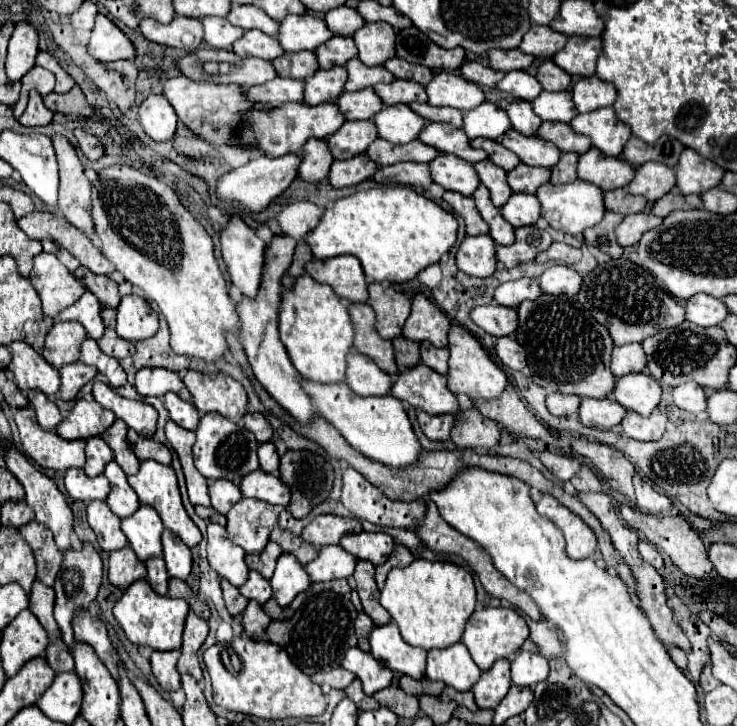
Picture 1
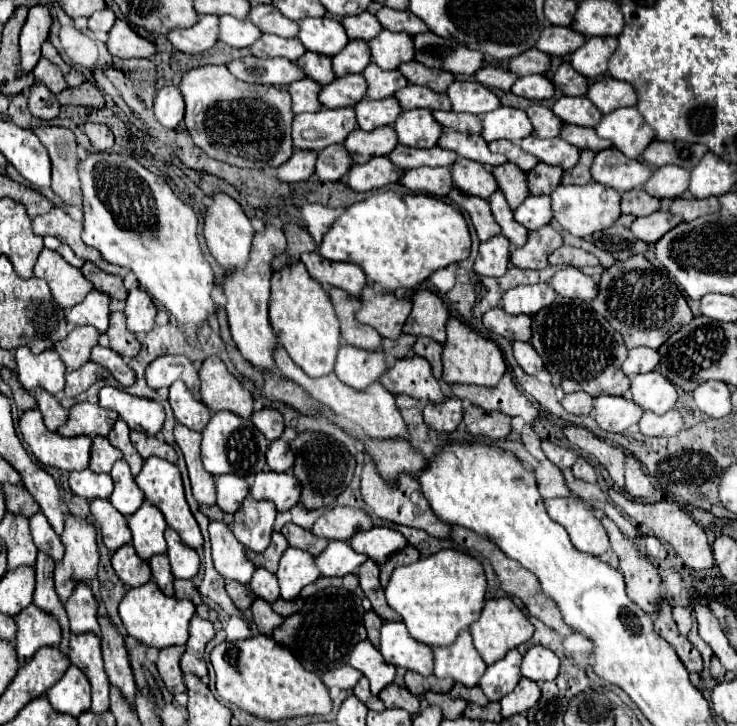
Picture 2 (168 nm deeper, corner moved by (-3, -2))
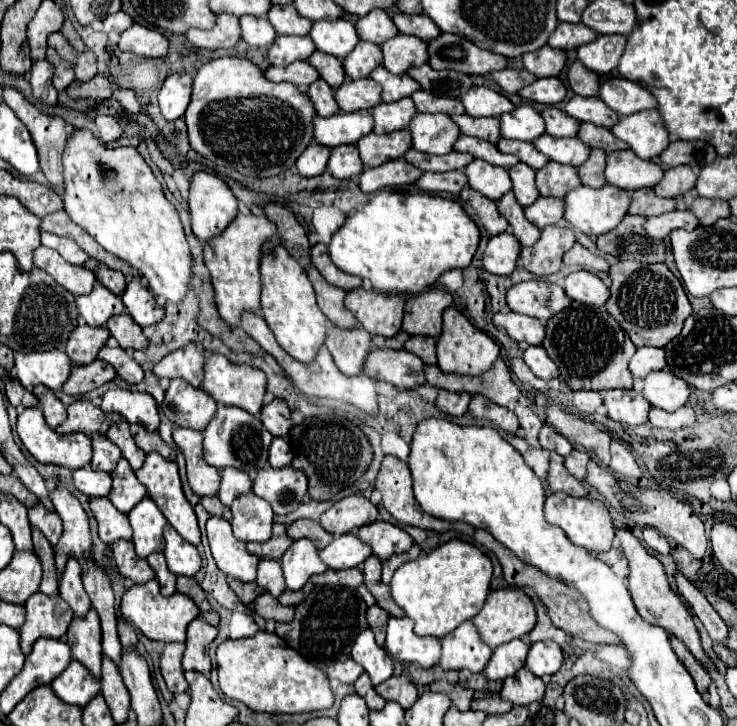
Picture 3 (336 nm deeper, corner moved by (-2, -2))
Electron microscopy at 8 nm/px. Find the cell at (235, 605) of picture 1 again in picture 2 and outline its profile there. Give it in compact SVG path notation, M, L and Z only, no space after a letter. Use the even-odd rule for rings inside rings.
M227 582L225 588L227 588L227 592L229 592L229 598L233 600L233 604L235 604L241 612L247 610L247 608L251 608L253 600L257 598L245 584L239 584L239 582Z

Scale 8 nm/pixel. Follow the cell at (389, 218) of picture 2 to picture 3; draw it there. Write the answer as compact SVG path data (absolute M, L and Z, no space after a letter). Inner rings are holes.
M382 190L376 194L364 208L346 218L344 226L332 236L328 250L332 262L360 278L368 278L378 292L404 292L418 294L432 286L442 272L460 268L464 270L478 248L480 230L476 222L464 212L464 208L450 198L442 198L436 194L398 194L390 190Z

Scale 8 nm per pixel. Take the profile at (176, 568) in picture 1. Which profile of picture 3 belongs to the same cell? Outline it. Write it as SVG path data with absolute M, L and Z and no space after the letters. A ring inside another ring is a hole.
M166 526L164 530L164 540L166 540L166 560L168 560L168 568L174 574L182 574L182 576L194 576L200 570L200 554L196 550L196 546L188 544L182 540L182 536L172 528Z

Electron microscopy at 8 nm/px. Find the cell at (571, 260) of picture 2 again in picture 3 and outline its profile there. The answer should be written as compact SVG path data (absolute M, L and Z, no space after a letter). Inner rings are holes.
M578 242L574 244L572 250L568 250L568 252L564 254L564 264L566 264L566 266L586 268L586 270L592 270L592 272L608 272L608 270L610 270L610 264L608 264L604 258L592 254L590 250L586 250L586 248L584 248L582 244L578 244Z

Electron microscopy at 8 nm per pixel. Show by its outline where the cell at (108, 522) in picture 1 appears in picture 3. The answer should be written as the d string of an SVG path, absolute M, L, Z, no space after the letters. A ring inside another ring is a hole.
M90 498L90 508L98 522L98 534L100 534L102 542L112 544L120 538L124 538L124 540L132 538L132 528L130 528L128 516L122 514L120 510L116 510L108 498Z

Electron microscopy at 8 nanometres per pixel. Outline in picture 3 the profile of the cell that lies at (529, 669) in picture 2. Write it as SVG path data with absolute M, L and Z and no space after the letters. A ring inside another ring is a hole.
M542 640L532 644L526 666L532 674L544 676L544 674L554 674L562 666L562 660L564 660L562 648L552 640Z

